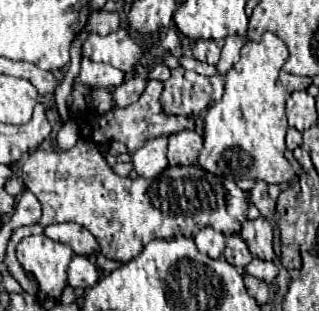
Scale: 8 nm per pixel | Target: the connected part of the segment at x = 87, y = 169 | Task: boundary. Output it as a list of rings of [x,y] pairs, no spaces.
[[[79,138],[71,150],[37,148],[21,166],[21,178],[27,190],[31,190],[43,206],[39,226],[45,228],[59,222],[81,224],[97,238],[101,254],[109,260],[119,262],[133,260],[141,254],[145,244],[149,244],[155,238],[175,240],[177,236],[195,236],[201,228],[207,226],[229,236],[237,234],[241,230],[241,224],[247,220],[247,196],[233,180],[201,170],[199,166],[167,166],[155,178],[123,178],[109,168],[103,154],[95,148],[95,142],[91,142],[89,138]]]

